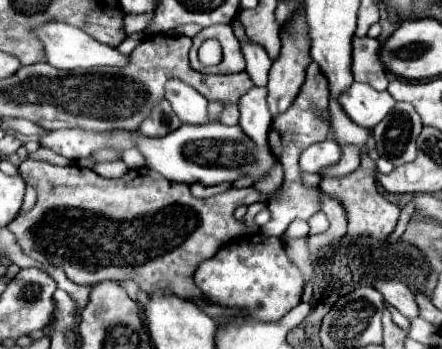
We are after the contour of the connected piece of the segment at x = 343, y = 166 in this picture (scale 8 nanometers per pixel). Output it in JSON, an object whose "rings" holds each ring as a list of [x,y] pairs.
{"rings":[[[342,146],[342,158],[336,166],[328,166],[324,176],[346,176],[350,172],[354,172],[360,166],[360,158],[358,158],[358,148],[354,146]]]}

